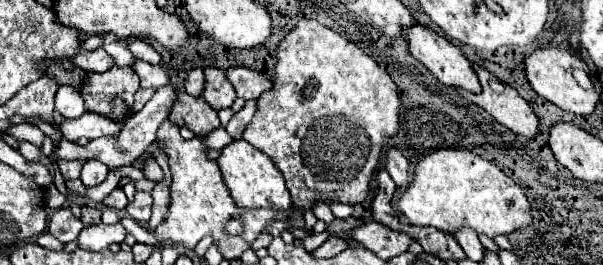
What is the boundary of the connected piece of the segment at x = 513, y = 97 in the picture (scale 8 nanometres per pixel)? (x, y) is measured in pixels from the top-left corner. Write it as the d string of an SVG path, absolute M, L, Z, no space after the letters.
M474 64L474 70L482 84L482 94L462 94L470 102L482 106L488 114L492 114L500 124L504 124L512 132L526 138L536 138L540 134L540 120L534 114L532 106L514 88L500 84L486 68Z

